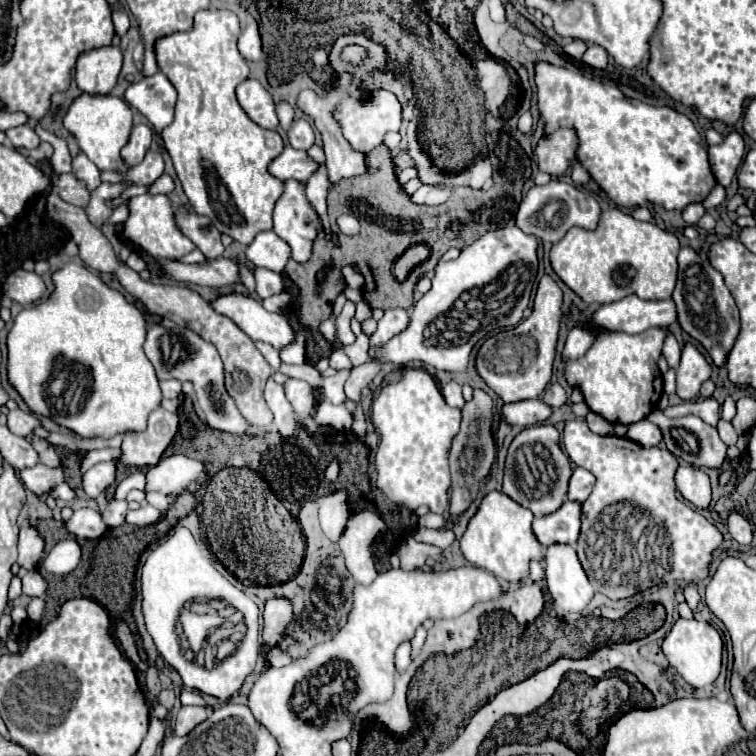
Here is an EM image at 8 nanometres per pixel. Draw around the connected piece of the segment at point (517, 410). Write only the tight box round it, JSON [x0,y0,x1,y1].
[503,398,551,426]

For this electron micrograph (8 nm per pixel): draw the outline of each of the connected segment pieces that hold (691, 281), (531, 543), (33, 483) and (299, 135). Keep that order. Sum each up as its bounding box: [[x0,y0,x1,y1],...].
[[673,248,739,368],[459,490,543,582],[19,464,63,494],[289,118,313,150]]

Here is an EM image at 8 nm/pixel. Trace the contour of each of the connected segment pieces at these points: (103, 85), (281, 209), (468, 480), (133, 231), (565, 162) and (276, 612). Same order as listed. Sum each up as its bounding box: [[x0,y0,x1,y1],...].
[[75,46,123,94],[273,180,323,262],[449,390,495,522],[123,194,195,260],[535,130,577,176],[259,598,297,654]]

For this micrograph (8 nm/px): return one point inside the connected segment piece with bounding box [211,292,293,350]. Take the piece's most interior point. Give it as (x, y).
(248, 313)

